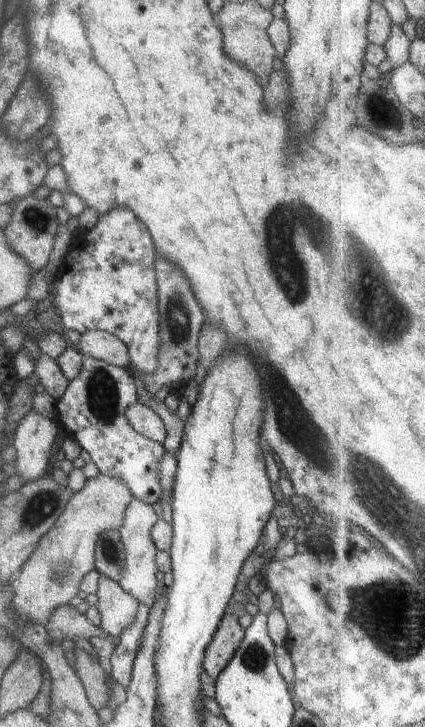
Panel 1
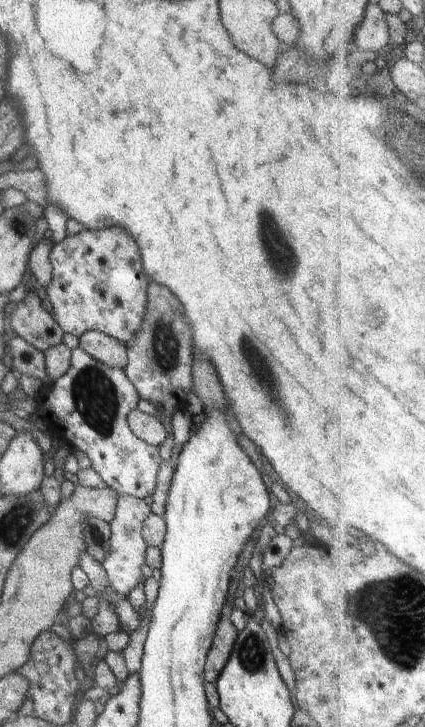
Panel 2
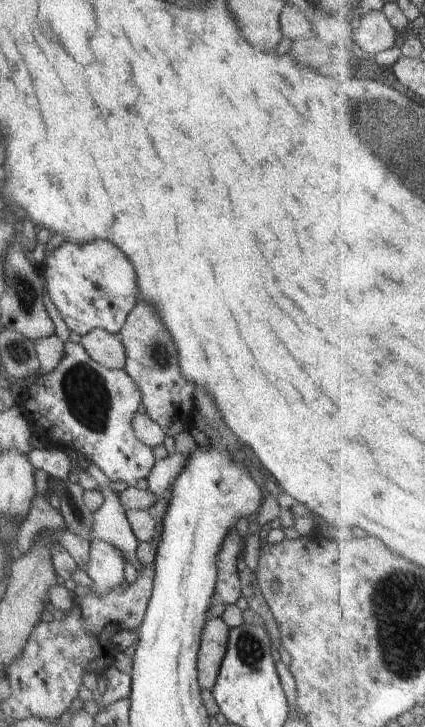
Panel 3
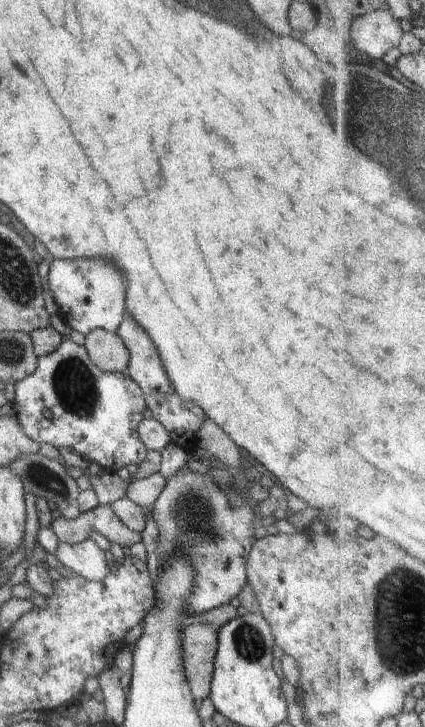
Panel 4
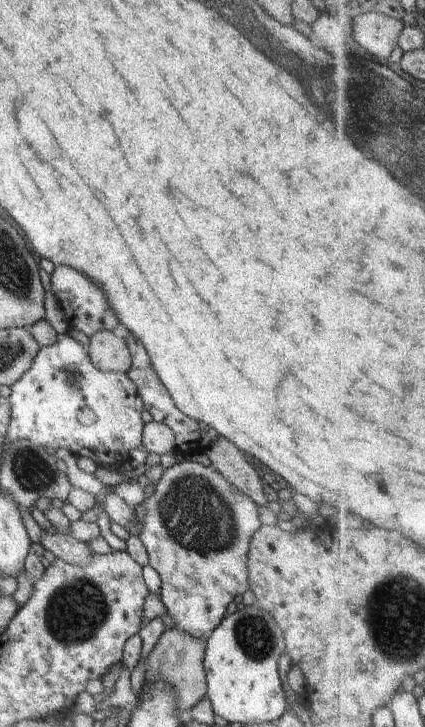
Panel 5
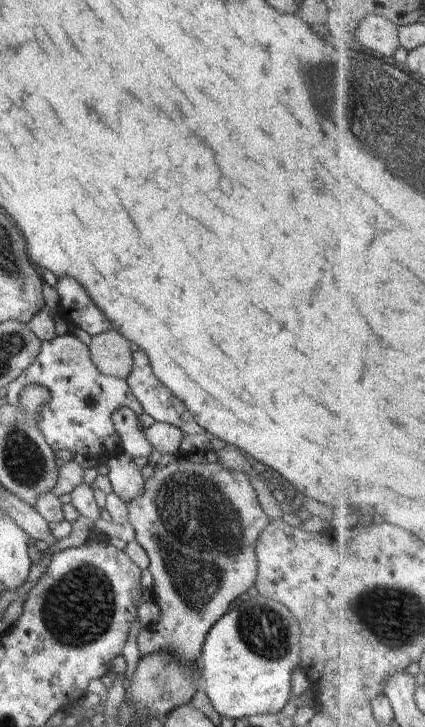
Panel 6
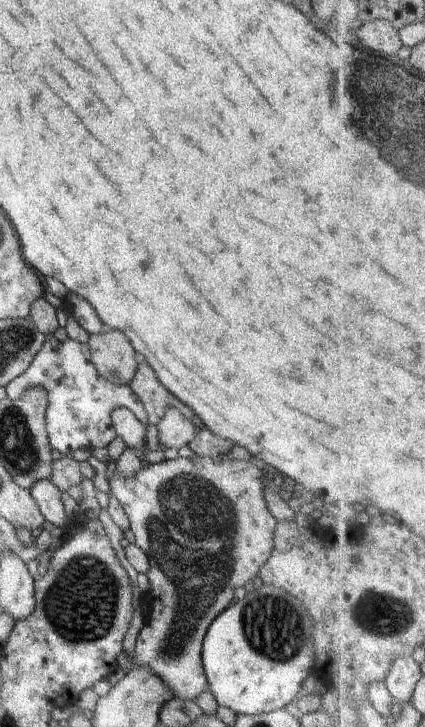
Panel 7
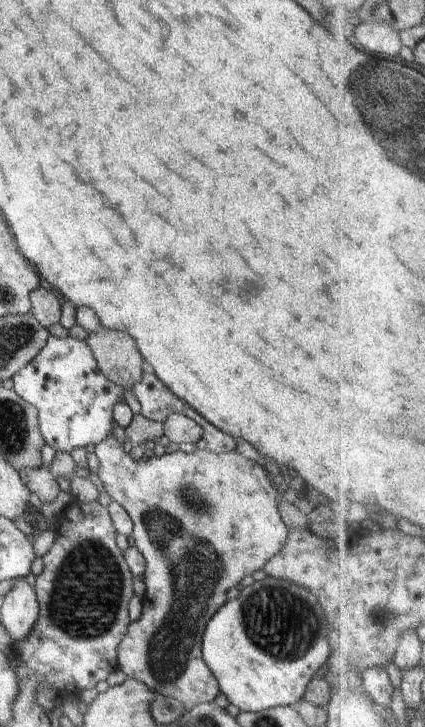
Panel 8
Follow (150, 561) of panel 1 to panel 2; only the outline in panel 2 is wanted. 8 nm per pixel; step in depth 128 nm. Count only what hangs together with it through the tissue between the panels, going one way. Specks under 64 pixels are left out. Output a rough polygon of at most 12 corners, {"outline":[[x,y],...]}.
{"outline":[[117,498],[111,552],[111,587],[128,596],[146,578],[141,530],[150,501]]}

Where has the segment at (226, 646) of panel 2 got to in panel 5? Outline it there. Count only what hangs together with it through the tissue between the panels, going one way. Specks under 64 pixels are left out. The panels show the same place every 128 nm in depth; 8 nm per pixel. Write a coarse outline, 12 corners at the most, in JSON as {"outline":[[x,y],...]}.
{"outline":[[166,629],[149,653],[146,680],[164,679],[177,710],[207,694],[206,640]]}

